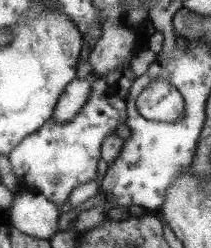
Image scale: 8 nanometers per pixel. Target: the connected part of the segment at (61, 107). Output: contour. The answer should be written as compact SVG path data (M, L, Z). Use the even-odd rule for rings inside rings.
M74 79L66 86L66 91L58 100L53 118L58 124L68 123L74 120L76 114L82 111L82 106L88 102L91 92L91 81Z

